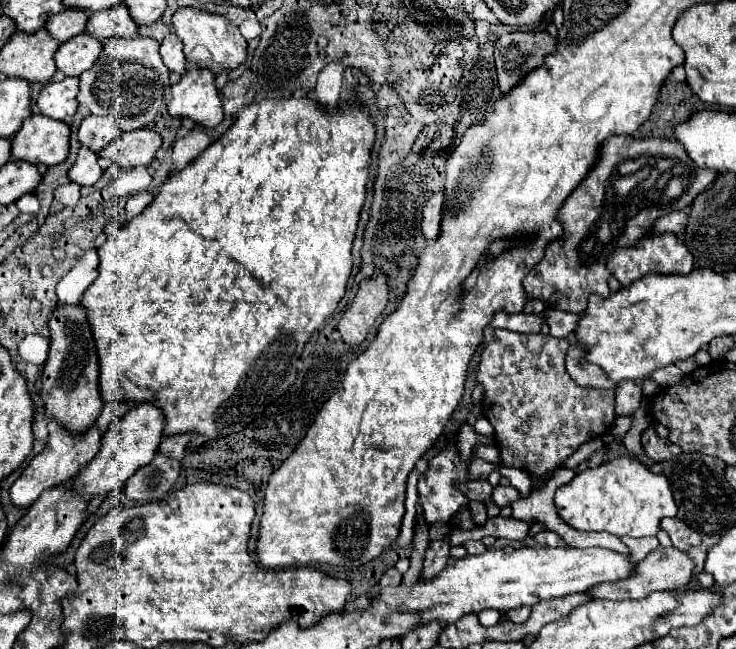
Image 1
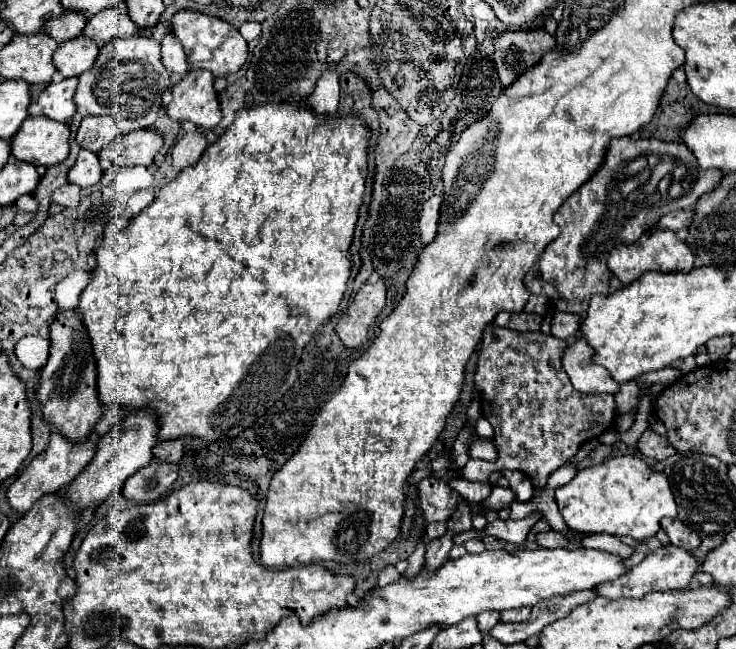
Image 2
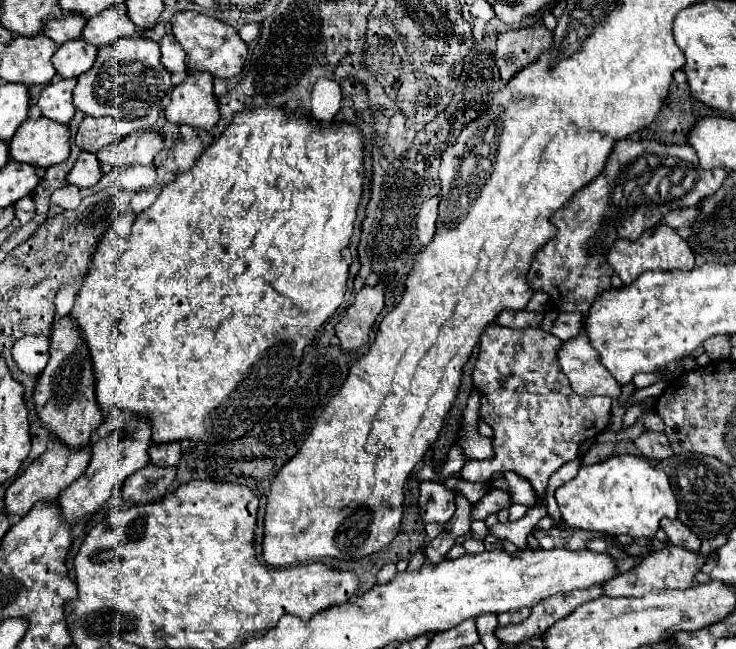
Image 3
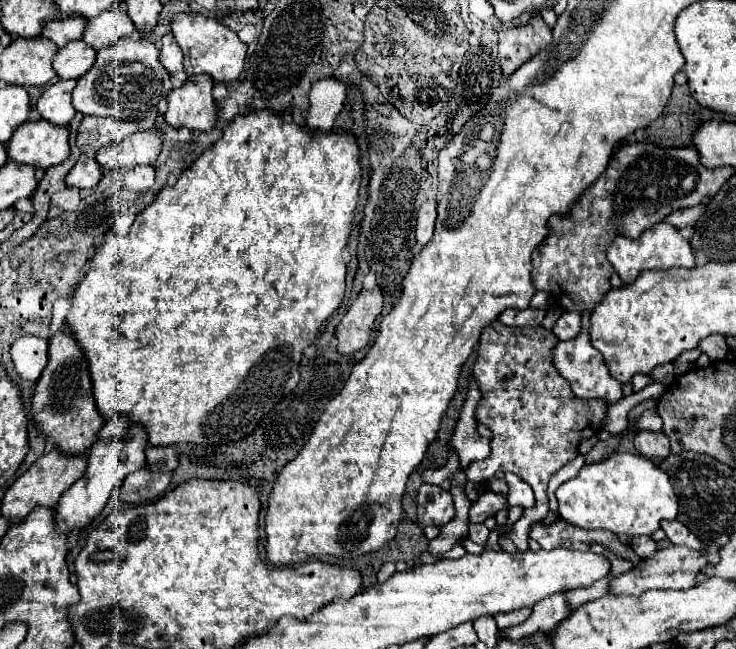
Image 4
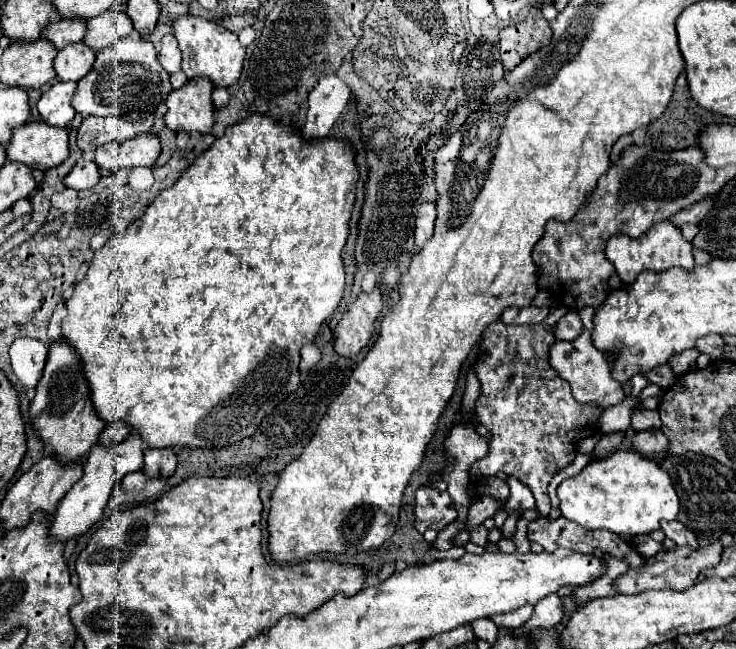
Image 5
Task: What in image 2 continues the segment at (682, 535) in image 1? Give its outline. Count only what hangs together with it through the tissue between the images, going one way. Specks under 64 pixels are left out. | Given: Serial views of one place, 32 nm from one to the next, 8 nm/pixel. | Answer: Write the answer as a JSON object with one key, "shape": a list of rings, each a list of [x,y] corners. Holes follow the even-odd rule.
{"shape":[[[664,518],[660,524],[674,546],[680,546],[684,550],[694,550],[700,546],[700,536],[696,532],[692,532],[688,526],[684,526],[680,520]]]}

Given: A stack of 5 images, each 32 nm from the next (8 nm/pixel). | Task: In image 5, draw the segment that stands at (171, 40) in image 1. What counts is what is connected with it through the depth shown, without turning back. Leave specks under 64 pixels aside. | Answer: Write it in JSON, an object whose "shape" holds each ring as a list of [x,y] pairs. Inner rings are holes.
{"shape":[[[166,34],[162,38],[162,46],[160,46],[160,52],[158,52],[158,62],[162,64],[162,68],[168,72],[168,74],[174,74],[174,72],[180,72],[180,62],[182,62],[182,54],[180,54],[180,48],[178,48],[178,42],[172,34]]]}

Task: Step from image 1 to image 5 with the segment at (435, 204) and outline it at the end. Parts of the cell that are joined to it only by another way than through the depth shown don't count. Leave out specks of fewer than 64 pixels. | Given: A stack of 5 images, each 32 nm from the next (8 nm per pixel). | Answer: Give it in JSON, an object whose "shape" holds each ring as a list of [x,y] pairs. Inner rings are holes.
{"shape":[[[422,204],[418,208],[418,216],[416,216],[416,226],[414,226],[414,242],[416,248],[422,248],[434,232],[434,220],[436,220],[436,206],[434,204]]]}

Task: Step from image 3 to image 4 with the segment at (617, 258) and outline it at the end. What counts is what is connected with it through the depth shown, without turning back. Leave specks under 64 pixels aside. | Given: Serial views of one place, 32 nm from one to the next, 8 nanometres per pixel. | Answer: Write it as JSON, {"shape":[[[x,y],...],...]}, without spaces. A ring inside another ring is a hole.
{"shape":[[[660,222],[660,224],[652,226],[650,230],[646,230],[636,240],[614,238],[614,242],[606,250],[606,256],[608,256],[610,264],[614,266],[614,270],[618,272],[618,276],[622,278],[624,284],[632,284],[640,276],[640,272],[644,272],[644,270],[668,270],[668,268],[674,268],[674,266],[694,268],[692,246],[668,222]]]}

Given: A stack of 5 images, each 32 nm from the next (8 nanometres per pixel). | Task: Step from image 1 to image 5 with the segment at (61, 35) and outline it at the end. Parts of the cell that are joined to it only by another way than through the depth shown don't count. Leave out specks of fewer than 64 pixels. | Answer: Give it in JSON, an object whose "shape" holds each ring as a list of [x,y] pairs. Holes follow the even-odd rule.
{"shape":[[[60,20],[54,24],[48,24],[42,30],[42,36],[50,40],[58,50],[62,50],[68,44],[80,42],[86,32],[86,22],[84,20]]]}

